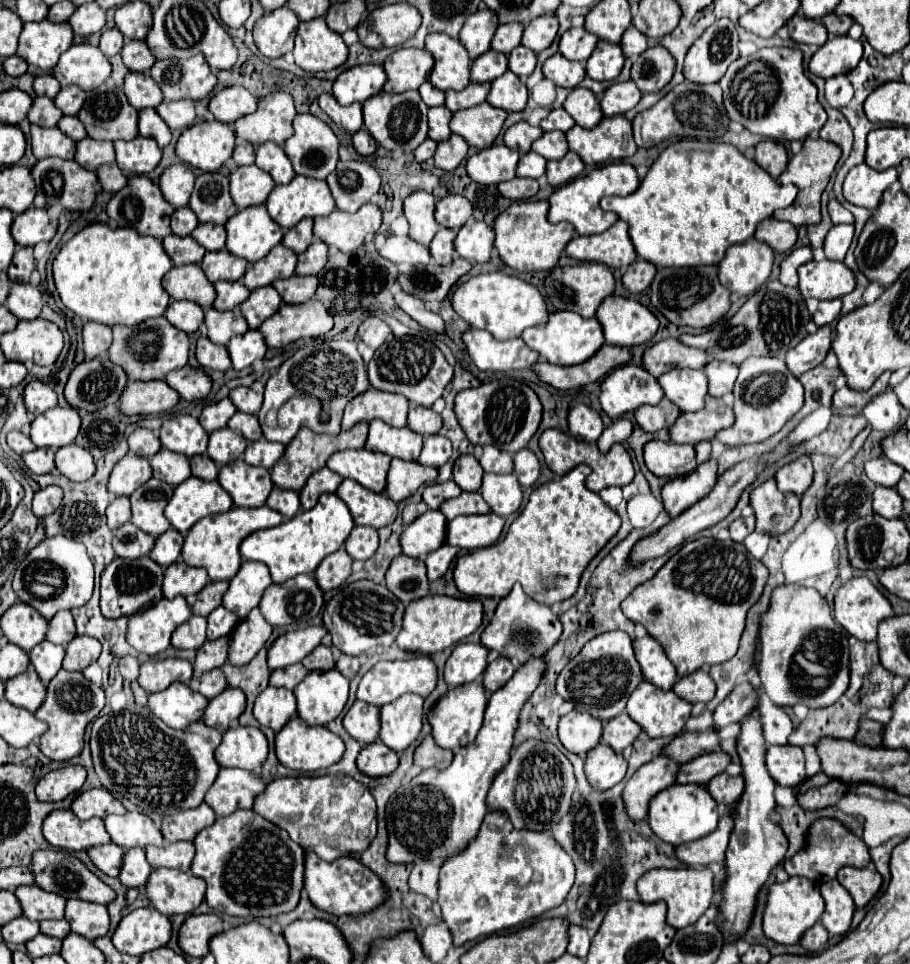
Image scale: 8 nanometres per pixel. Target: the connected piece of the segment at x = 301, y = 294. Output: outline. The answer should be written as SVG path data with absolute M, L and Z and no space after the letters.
M292 275L288 279L278 279L272 283L276 287L276 291L280 293L284 303L306 303L312 299L314 291L316 291L316 277L300 277L300 275Z

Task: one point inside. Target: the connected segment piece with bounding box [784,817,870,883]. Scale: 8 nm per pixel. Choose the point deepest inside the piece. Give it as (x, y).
(830, 846)

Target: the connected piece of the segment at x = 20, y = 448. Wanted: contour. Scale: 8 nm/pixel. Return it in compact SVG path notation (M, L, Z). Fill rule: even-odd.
M10 431L6 439L8 439L8 445L10 445L16 453L20 453L20 455L36 449L36 445L30 441L30 437L26 437L26 435L20 433L20 431Z

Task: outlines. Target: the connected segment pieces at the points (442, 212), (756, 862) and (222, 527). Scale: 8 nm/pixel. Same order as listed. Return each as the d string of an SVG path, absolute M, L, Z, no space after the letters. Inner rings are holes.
M448 195L436 203L436 221L440 227L458 231L472 217L472 205L462 195Z
M752 711L750 717L742 721L742 731L738 735L738 755L742 759L742 769L744 769L744 781L746 789L744 795L740 797L736 811L734 811L734 831L730 835L730 845L726 851L726 871L728 879L724 885L724 901L720 905L722 919L720 931L724 933L724 939L728 943L728 935L732 933L736 939L748 929L754 907L756 907L756 895L760 887L766 883L770 871L784 861L784 853L788 849L788 841L780 829L780 825L768 821L768 813L774 811L776 801L774 801L774 779L766 771L764 755L766 755L766 743L762 737L762 725L758 719L758 711Z
M266 505L252 507L252 509L232 507L226 513L204 517L188 531L188 535L184 539L184 547L182 547L182 559L190 567L204 567L212 581L230 581L242 563L242 559L238 559L238 547L240 547L242 539L258 529L276 527L282 521L284 521L282 515L272 511Z

